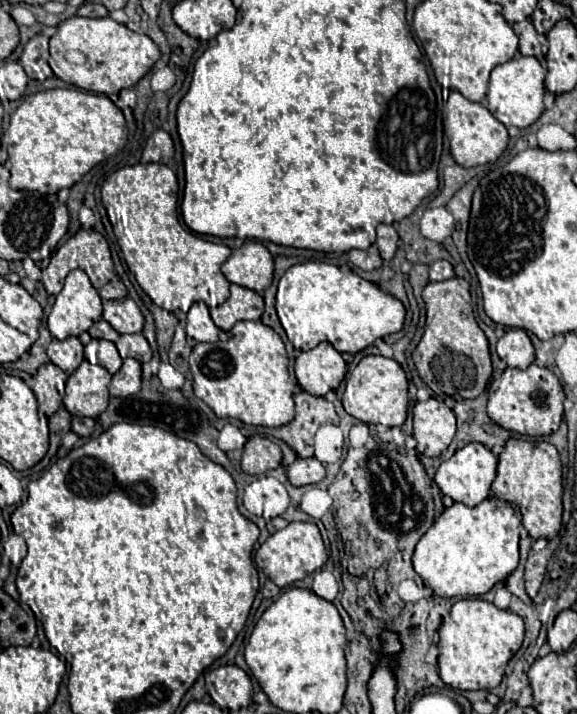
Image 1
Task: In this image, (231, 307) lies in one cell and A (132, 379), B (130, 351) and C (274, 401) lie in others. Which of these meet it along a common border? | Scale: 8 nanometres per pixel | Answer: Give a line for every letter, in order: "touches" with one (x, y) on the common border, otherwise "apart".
A: apart
B: apart
C: touches (239, 321)

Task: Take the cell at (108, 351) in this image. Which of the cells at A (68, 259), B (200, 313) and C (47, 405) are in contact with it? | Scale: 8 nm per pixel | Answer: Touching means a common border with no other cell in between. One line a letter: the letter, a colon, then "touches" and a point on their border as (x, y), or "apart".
A: apart
B: apart
C: apart

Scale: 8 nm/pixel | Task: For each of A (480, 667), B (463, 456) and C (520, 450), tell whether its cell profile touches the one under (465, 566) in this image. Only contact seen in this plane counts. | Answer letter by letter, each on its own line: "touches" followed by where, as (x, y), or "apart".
A: touches (468, 596)
B: touches (472, 506)
C: touches (511, 504)

